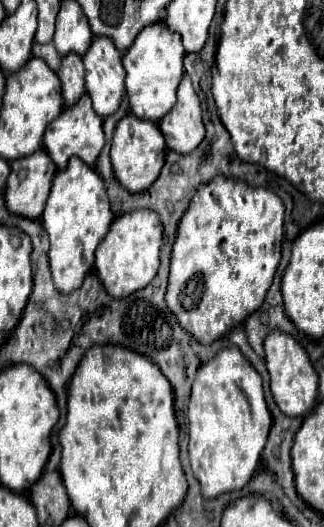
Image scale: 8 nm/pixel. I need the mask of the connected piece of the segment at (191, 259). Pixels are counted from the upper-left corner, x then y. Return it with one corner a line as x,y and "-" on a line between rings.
216,176
204,188
200,186
194,194
186,214
180,220
176,232
172,260
170,260
170,282
166,290
166,304
178,318
180,326
192,334
200,344
212,344
228,328
240,324
246,316
256,312
264,302
264,296
272,284
274,272
280,262
280,248
284,238
284,204
266,188
250,188
240,180
228,180

